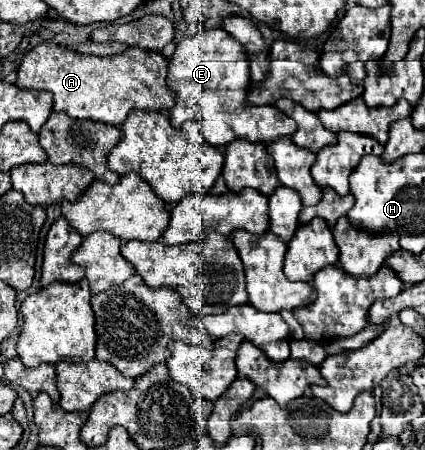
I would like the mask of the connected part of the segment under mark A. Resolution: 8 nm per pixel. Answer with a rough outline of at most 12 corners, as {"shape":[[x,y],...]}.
{"shape":[[53,42],[17,70],[53,110],[121,126],[171,110],[161,52],[87,56]]}

